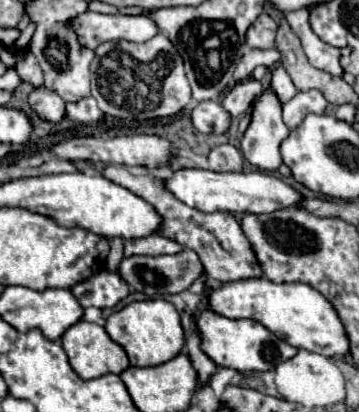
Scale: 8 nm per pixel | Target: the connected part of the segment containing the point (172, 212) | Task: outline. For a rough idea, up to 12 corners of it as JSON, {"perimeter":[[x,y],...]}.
{"perimeter":[[124,165],[104,177],[162,215],[160,233],[198,253],[210,279],[264,277],[232,213],[204,213]]}

